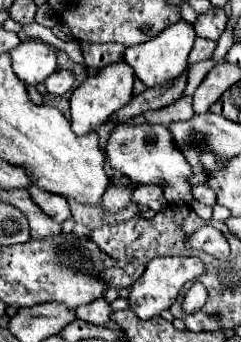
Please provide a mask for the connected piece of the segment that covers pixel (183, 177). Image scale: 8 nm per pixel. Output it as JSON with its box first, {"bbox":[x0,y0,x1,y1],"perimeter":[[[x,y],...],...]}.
{"bbox":[105,124,193,204],"perimeter":[[[117,124],[115,130],[109,136],[105,150],[107,150],[107,158],[109,158],[111,168],[121,170],[135,184],[161,184],[163,190],[165,190],[165,198],[171,204],[191,204],[193,202],[191,186],[187,184],[187,176],[191,174],[191,170],[189,170],[183,154],[173,146],[171,134],[165,126],[157,126],[157,124]]]}

